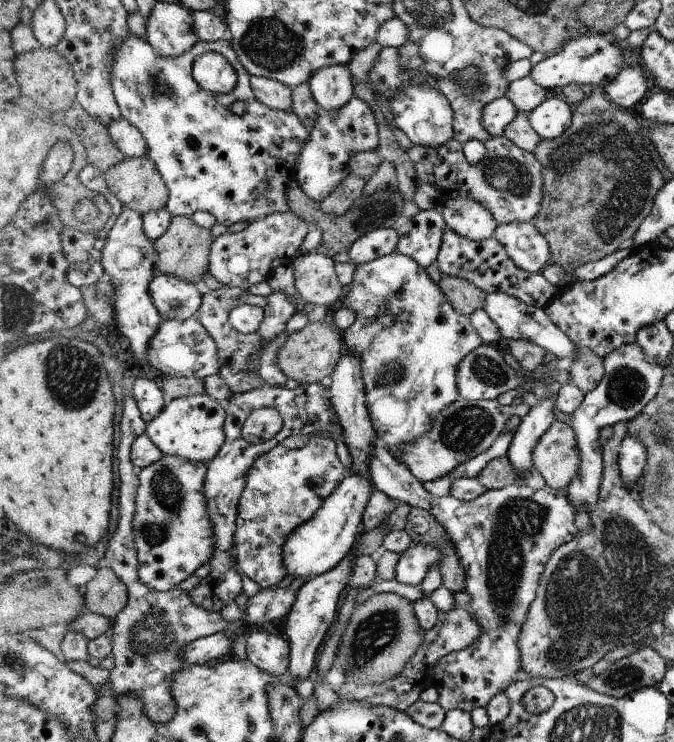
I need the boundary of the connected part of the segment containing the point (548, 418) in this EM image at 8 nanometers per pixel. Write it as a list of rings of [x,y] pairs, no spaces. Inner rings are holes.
[[[542,398],[538,405],[532,406],[529,414],[521,419],[522,422],[506,455],[519,472],[519,476],[526,470],[534,469],[531,457],[538,440],[541,440],[557,420],[554,408],[554,398]]]

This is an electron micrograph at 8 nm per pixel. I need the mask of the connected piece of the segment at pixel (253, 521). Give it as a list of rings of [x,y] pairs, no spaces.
[[[323,434],[310,436],[310,441],[304,448],[287,450],[277,445],[252,466],[247,477],[246,489],[240,498],[239,528],[236,537],[236,550],[240,570],[253,579],[263,589],[276,585],[287,577],[288,570],[283,560],[283,549],[288,538],[300,526],[307,524],[324,504],[330,499],[335,490],[343,483],[344,466],[336,458],[336,444]]]

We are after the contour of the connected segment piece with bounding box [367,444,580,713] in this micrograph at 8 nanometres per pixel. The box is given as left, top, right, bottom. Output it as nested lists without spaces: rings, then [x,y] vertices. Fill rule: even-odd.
[[[375,444],[367,468],[375,490],[381,491],[393,502],[405,502],[430,512],[436,521],[440,522],[456,548],[455,552],[465,571],[467,594],[471,599],[467,608],[477,621],[480,637],[470,647],[444,656],[435,668],[432,684],[439,692],[438,703],[445,712],[461,709],[470,713],[473,709],[485,708],[491,698],[505,693],[508,686],[524,679],[519,638],[531,603],[535,601],[535,595],[538,593],[543,571],[551,561],[552,554],[577,534],[574,517],[580,511],[568,497],[567,488],[556,489],[547,484],[545,488],[535,490],[519,481],[502,489],[490,489],[472,501],[460,501],[450,494],[444,497],[433,496],[405,465],[398,462],[391,452],[380,444]]]

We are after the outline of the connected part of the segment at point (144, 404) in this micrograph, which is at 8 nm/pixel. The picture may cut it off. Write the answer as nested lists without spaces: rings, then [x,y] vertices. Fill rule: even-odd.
[[[138,378],[133,392],[138,400],[143,418],[149,424],[152,423],[167,408],[167,399],[164,388],[158,386],[156,380],[150,378]]]

